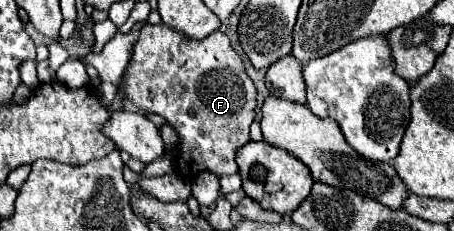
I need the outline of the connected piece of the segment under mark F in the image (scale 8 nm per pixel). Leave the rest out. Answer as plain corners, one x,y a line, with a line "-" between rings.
145,23
139,31
139,39
133,49
133,59
127,67
125,81
119,83
125,97
133,101
141,111
163,115
181,139
181,159
187,175
199,171
211,171
219,177
237,173
235,151
249,141
249,125
255,119
255,85
245,73
241,57
233,51
225,33
215,31
205,39
189,39
183,33
159,23

